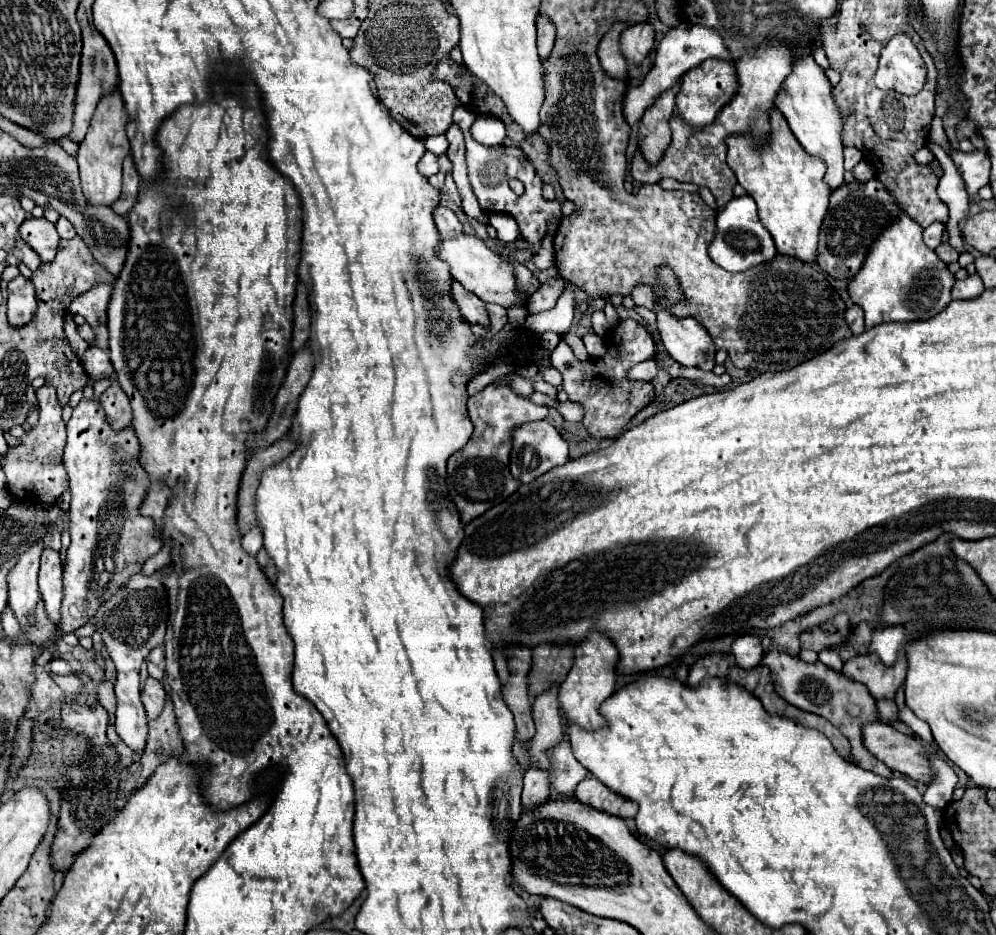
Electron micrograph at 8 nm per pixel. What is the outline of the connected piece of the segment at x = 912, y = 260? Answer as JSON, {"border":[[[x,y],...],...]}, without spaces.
{"border":[[[902,213],[872,243],[864,267],[860,267],[858,275],[848,283],[848,295],[862,307],[866,327],[874,327],[886,321],[930,319],[952,301],[952,285],[954,275],[948,271],[946,263],[924,245],[922,227]]]}

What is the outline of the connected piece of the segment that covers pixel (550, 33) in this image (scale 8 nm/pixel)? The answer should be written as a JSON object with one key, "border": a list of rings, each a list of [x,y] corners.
{"border":[[[538,15],[536,17],[536,29],[538,29],[538,55],[546,59],[546,55],[554,47],[554,37],[556,37],[556,27],[550,21],[548,15]]]}

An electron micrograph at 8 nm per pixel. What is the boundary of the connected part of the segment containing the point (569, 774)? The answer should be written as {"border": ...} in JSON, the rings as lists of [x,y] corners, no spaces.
{"border":[[[564,735],[564,741],[552,749],[550,763],[552,763],[550,783],[554,787],[554,793],[572,797],[574,787],[586,777],[588,771],[572,755],[572,749],[570,749],[566,735]]]}

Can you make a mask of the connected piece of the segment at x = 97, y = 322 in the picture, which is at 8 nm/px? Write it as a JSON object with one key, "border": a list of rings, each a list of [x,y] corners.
{"border":[[[102,283],[92,287],[90,291],[78,295],[72,303],[70,303],[70,311],[78,313],[86,319],[86,323],[92,327],[96,339],[94,339],[94,347],[100,349],[108,349],[108,329],[106,329],[106,307],[108,307],[108,299],[112,293],[112,285]]]}

